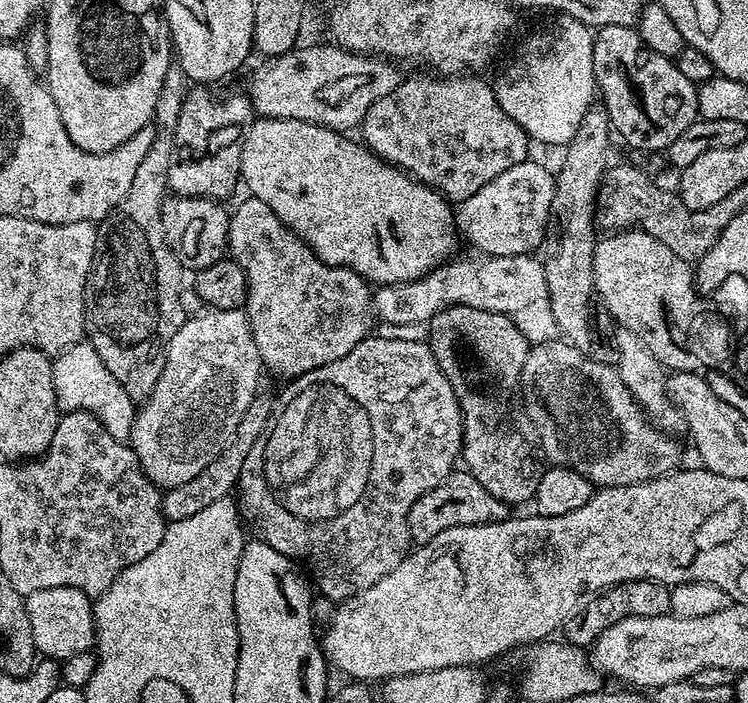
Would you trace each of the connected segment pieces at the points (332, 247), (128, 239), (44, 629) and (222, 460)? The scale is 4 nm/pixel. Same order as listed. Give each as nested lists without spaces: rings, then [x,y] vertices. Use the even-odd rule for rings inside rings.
[[[253,119],[251,126],[248,127],[248,133],[242,146],[240,175],[243,187],[248,187],[247,191],[251,195],[256,196],[262,202],[266,202],[266,206],[270,206],[270,210],[274,210],[274,214],[278,214],[278,218],[284,225],[290,230],[294,230],[294,234],[298,234],[298,238],[302,238],[310,245],[314,250],[314,254],[318,254],[318,258],[322,258],[327,264],[354,270],[363,280],[367,280],[373,285],[409,284],[430,274],[440,265],[447,264],[449,260],[457,255],[456,236],[458,240],[458,224],[454,219],[454,208],[448,197],[436,191],[432,185],[423,184],[415,176],[408,175],[407,172],[397,168],[396,165],[389,164],[387,160],[376,156],[363,143],[357,142],[355,144],[350,137],[351,135],[336,132],[333,128],[327,128],[321,124],[311,124],[305,120]]]
[[[173,62],[166,74],[166,82],[162,84],[162,94],[158,98],[158,106],[154,117],[156,137],[142,158],[141,165],[134,173],[134,182],[130,182],[130,190],[122,198],[114,215],[111,217],[112,229],[108,237],[103,237],[98,259],[92,269],[88,281],[88,290],[84,297],[84,323],[87,339],[98,350],[98,358],[114,374],[114,378],[126,390],[133,402],[143,402],[152,395],[158,378],[164,369],[164,353],[168,343],[178,334],[178,330],[188,321],[189,309],[184,309],[184,296],[180,293],[180,283],[184,280],[186,269],[180,259],[170,250],[166,234],[162,230],[162,206],[164,197],[169,195],[168,175],[170,174],[170,158],[176,142],[176,127],[180,111],[190,91],[188,75]]]
[[[70,587],[38,590],[25,599],[24,605],[30,618],[30,631],[34,633],[34,646],[41,657],[63,662],[96,644],[96,613],[85,592]]]
[[[257,398],[250,404],[249,409],[242,417],[241,425],[235,431],[235,437],[226,444],[226,448],[222,450],[221,454],[218,454],[218,457],[206,466],[206,470],[202,470],[202,473],[198,474],[198,478],[192,478],[178,487],[171,488],[163,495],[163,514],[169,523],[190,518],[191,515],[198,514],[199,511],[204,510],[211,503],[220,501],[235,491],[235,488],[239,485],[242,466],[245,465],[254,442],[265,435],[269,422],[273,419],[275,411],[275,408],[274,410],[273,408],[272,401]]]

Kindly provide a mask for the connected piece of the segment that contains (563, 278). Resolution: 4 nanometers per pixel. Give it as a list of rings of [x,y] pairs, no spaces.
[[[602,106],[589,108],[586,118],[578,128],[578,134],[565,147],[564,164],[558,168],[554,201],[548,235],[545,237],[546,258],[544,273],[547,274],[548,305],[560,328],[561,335],[580,351],[591,349],[592,296],[594,300],[594,250],[598,243],[595,219],[596,196],[610,161],[611,120]]]

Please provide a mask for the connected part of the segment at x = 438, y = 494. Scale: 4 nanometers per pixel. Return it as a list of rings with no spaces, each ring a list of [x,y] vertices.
[[[454,470],[434,490],[418,498],[408,518],[408,528],[417,541],[431,542],[435,536],[442,534],[442,530],[471,524],[496,524],[499,520],[509,519],[509,516],[509,505],[494,498],[494,494],[483,488],[478,478],[474,478],[467,470]]]

